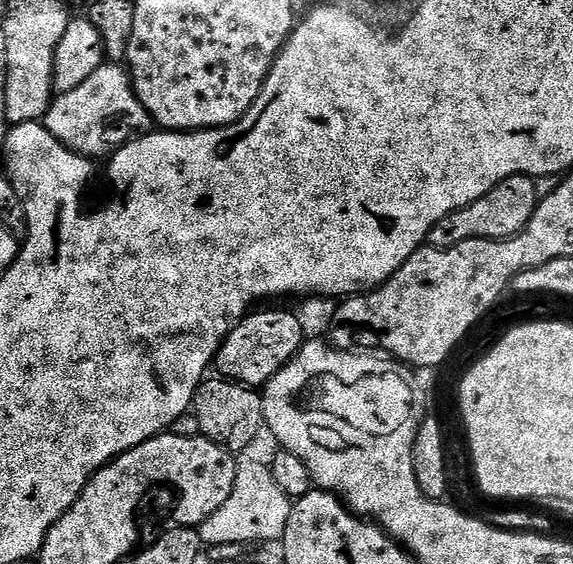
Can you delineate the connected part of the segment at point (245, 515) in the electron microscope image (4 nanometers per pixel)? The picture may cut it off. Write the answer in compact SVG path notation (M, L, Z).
M241 457L236 464L234 492L230 500L214 512L200 527L200 540L208 546L240 546L243 542L272 542L283 539L286 532L286 520L290 520L293 499L278 488L271 469L252 458Z

